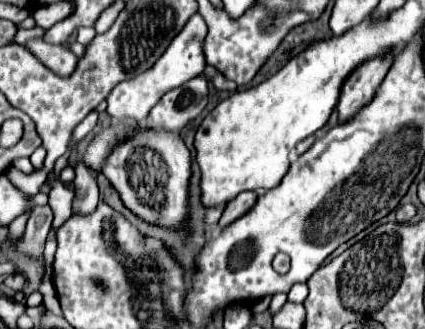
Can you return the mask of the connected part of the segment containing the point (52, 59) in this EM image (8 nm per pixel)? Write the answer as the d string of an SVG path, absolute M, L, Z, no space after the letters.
M32 39L26 45L46 67L50 67L56 75L60 77L68 77L72 75L72 71L76 71L78 65L78 57L68 49L68 47L60 47L60 45L50 45L42 39Z

